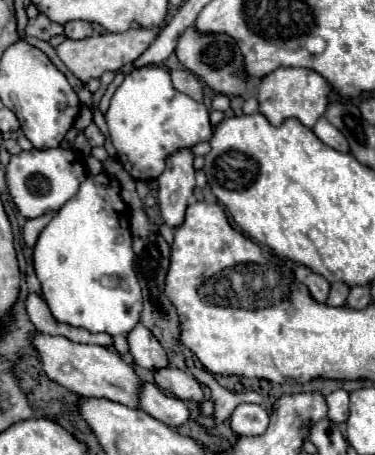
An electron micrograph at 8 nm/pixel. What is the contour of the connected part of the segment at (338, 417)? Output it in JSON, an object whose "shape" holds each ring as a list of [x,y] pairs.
{"shape":[[[335,390],[327,396],[327,406],[329,406],[329,414],[327,418],[335,424],[341,424],[347,420],[349,416],[349,392],[345,390]]]}

